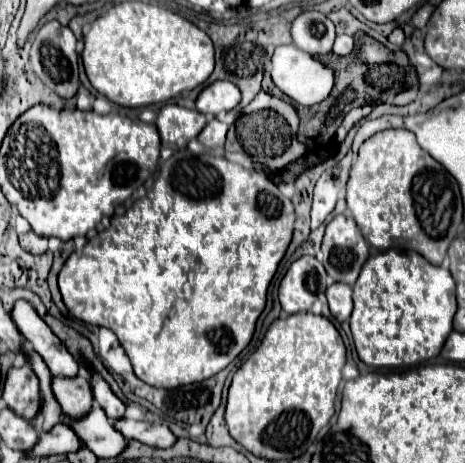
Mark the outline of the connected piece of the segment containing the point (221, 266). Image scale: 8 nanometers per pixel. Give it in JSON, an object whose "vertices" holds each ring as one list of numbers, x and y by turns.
{"vertices":[[178,150,172,158,168,158,166,162,160,164,160,174,158,174,158,180,154,182,154,188,142,200,138,200,124,216,116,216,108,230,99,232,96,238,88,240,88,244,84,246,84,250,80,254,76,254,76,252,70,254,64,268,60,270,58,286,62,292,64,304,76,318,80,318,88,324,94,324,94,326,106,326,118,336,122,348,126,350,126,354,134,366,134,374,142,382,146,382,154,388,178,388,178,386,202,382,202,380,208,380,210,376,218,374,220,370,224,370,250,344,254,328,256,328,256,320,266,306,268,286,270,286,270,282,278,270,278,264,284,258,288,244,292,240,294,222,296,222,296,214,294,214,292,202,276,188,276,184,266,174,248,172,240,164,234,164,226,158,204,156,204,154,198,156,188,150]]}

